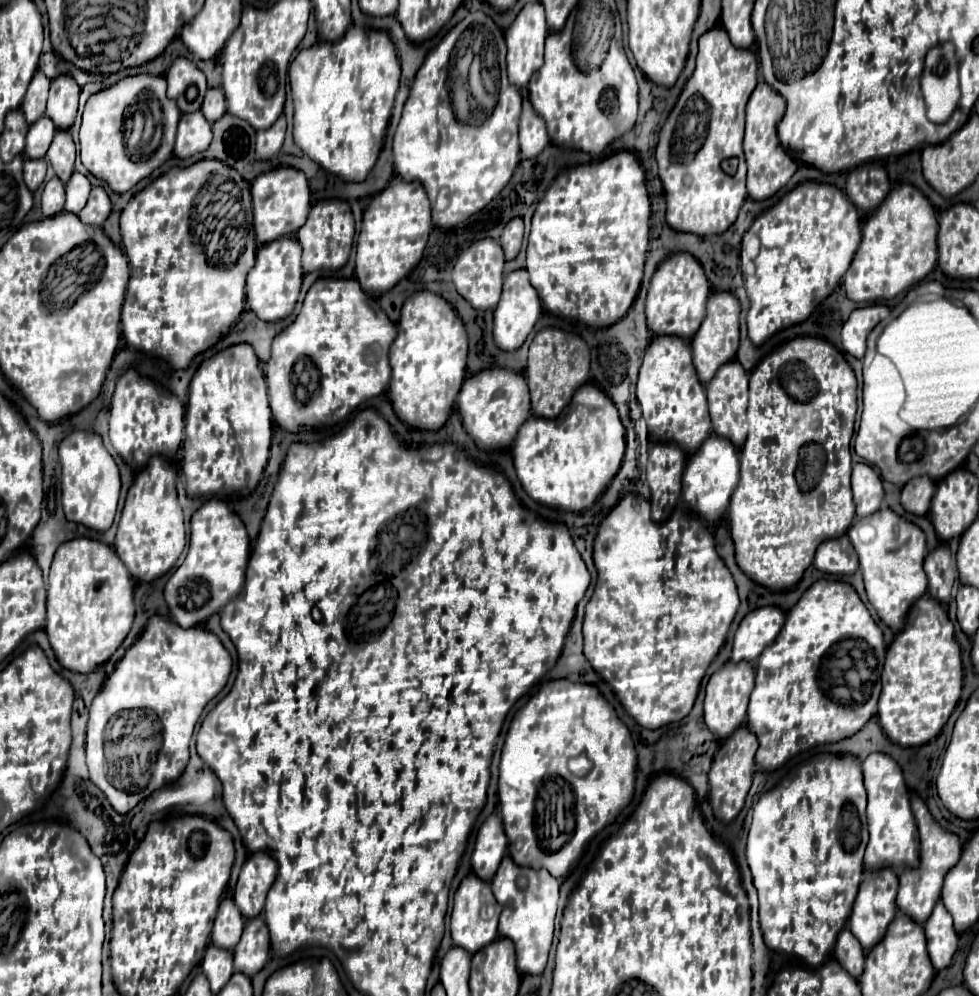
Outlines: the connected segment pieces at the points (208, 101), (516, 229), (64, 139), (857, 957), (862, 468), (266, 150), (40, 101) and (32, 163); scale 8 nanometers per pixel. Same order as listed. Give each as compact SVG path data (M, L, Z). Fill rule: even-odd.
M212 87L206 91L206 99L202 103L202 113L210 123L214 123L216 119L220 119L226 113L226 97L220 87Z
M514 217L506 223L504 231L502 231L502 237L500 237L500 245L504 249L504 255L506 259L514 259L520 251L520 245L522 245L522 235L524 235L524 221L522 217Z
M66 129L56 131L52 145L46 153L46 159L52 163L54 173L66 183L70 179L70 175L74 173L74 159L76 159L76 149L74 149L70 131L66 131Z
M844 929L842 935L838 935L838 943L834 947L834 959L854 977L858 979L864 969L864 949L860 941L852 935L850 929Z
M856 463L852 467L852 493L858 517L872 515L880 509L884 489L878 473L870 465Z
M280 115L272 127L258 131L258 135L256 135L256 159L274 157L284 143L284 133L286 133L286 117L284 115Z
M38 69L28 85L26 97L22 101L22 113L26 115L28 123L34 123L40 119L46 111L46 99L48 99L48 89L50 89L50 79Z
M24 159L24 181L30 191L34 191L46 177L46 159Z

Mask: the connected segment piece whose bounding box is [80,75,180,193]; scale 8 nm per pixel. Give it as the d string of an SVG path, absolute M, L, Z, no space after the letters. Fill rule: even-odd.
M154 75L124 77L118 83L114 83L112 87L90 95L90 99L86 101L80 125L80 159L86 165L86 169L92 175L104 179L112 191L124 193L124 191L132 189L140 179L148 177L156 167L160 167L172 155L178 119L180 119L180 109L176 107L176 103L172 99L166 97L166 79L162 75L158 75L158 77L154 77ZM144 89L152 89L152 93L158 97L158 101L162 105L164 135L162 135L160 147L150 155L150 159L132 161L124 149L124 117L128 113L128 107L136 101L138 93Z

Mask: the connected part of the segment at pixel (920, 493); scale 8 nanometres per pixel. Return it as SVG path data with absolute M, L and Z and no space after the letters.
M922 475L918 479L910 479L910 483L904 485L900 501L906 511L914 515L926 515L934 491L936 491L936 483L932 479L926 479L926 475Z

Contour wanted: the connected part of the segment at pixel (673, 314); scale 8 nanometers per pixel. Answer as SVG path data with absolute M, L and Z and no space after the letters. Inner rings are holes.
M670 255L664 259L650 281L648 297L646 297L646 319L648 327L656 335L678 335L678 337L694 337L702 319L706 297L710 293L710 283L702 271L702 265L692 255Z

